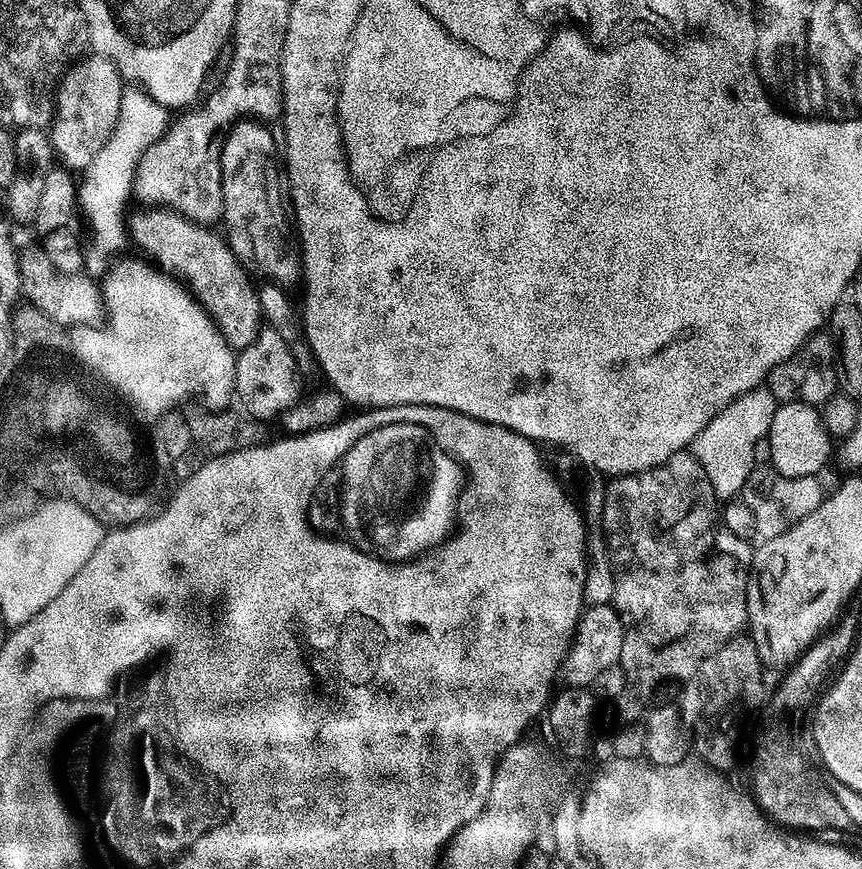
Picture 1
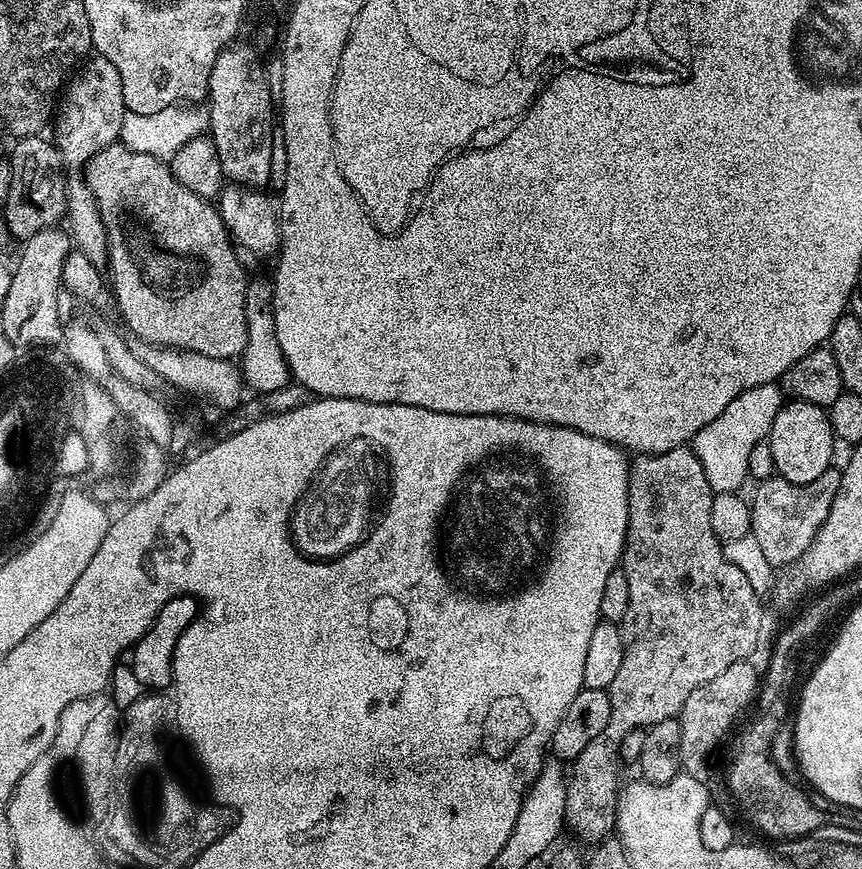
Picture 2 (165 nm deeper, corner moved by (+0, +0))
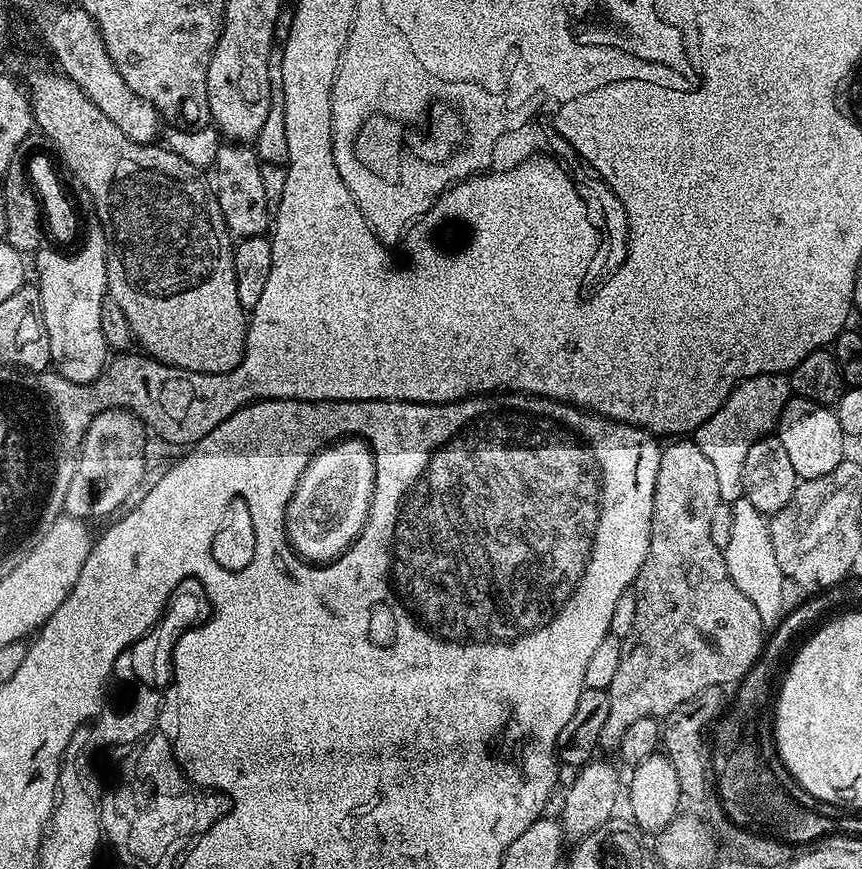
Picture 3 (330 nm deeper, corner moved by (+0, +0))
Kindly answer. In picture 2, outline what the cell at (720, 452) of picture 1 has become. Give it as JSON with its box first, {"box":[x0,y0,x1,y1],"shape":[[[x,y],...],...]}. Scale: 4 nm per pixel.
{"box":[690,383,786,493],"shape":[[[779,383],[754,386],[754,390],[745,390],[738,394],[738,398],[734,398],[734,402],[730,402],[730,406],[726,406],[726,410],[722,410],[722,414],[714,418],[714,422],[709,422],[707,426],[702,426],[702,430],[698,430],[698,434],[690,441],[690,447],[698,462],[702,462],[702,470],[706,470],[706,482],[710,482],[713,493],[740,492],[743,489],[744,480],[749,479],[750,454],[754,446],[767,441],[774,426],[774,418],[778,418],[778,410],[784,407],[785,403],[786,397],[780,391]]]}

